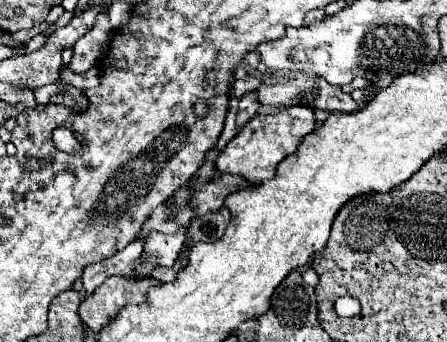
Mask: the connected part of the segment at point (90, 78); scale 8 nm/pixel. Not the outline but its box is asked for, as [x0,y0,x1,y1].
[59,66,99,90]

